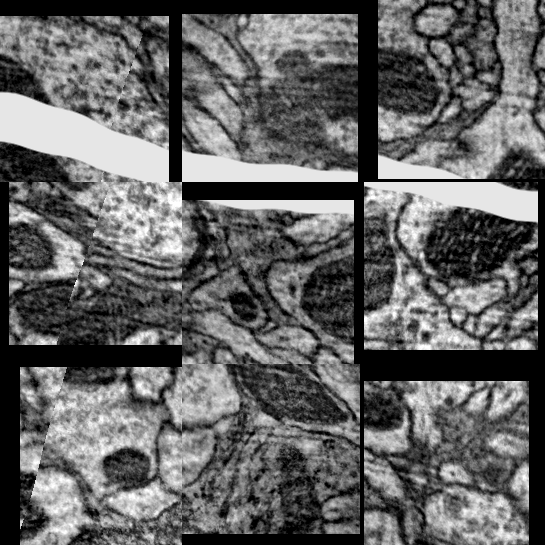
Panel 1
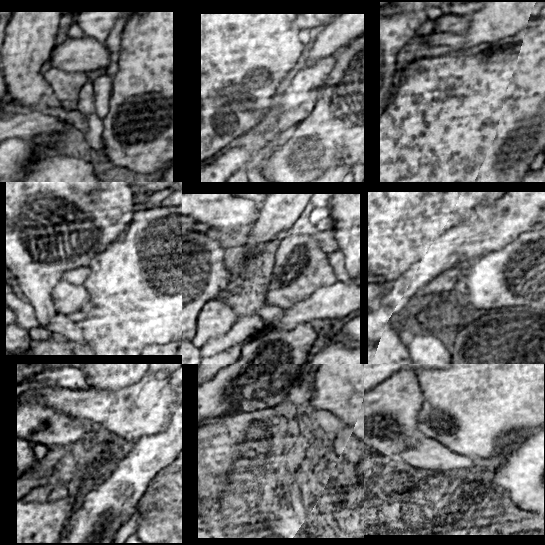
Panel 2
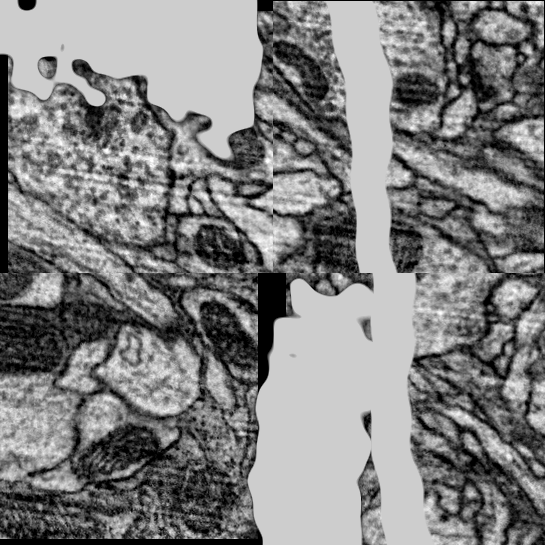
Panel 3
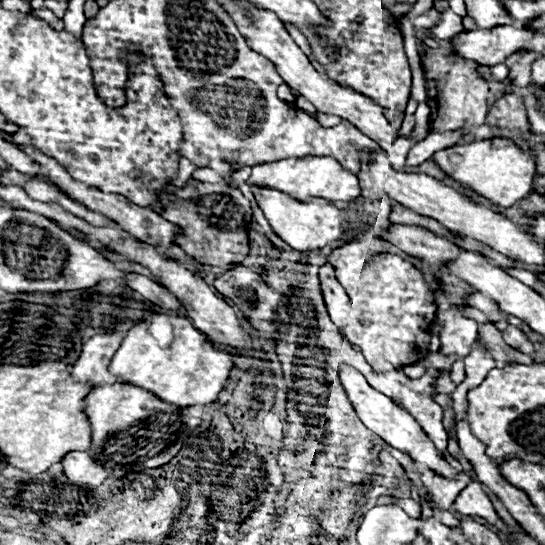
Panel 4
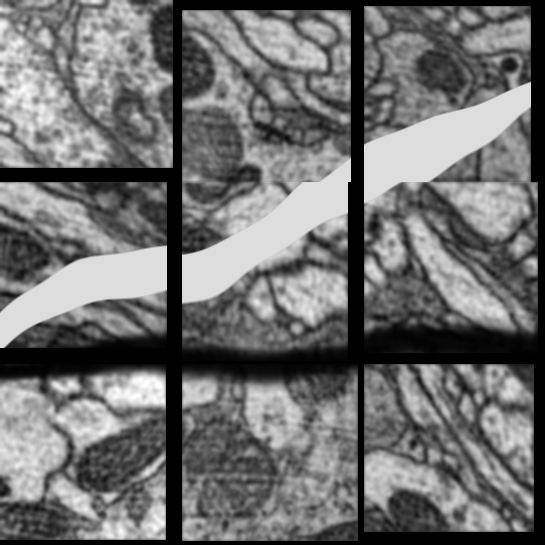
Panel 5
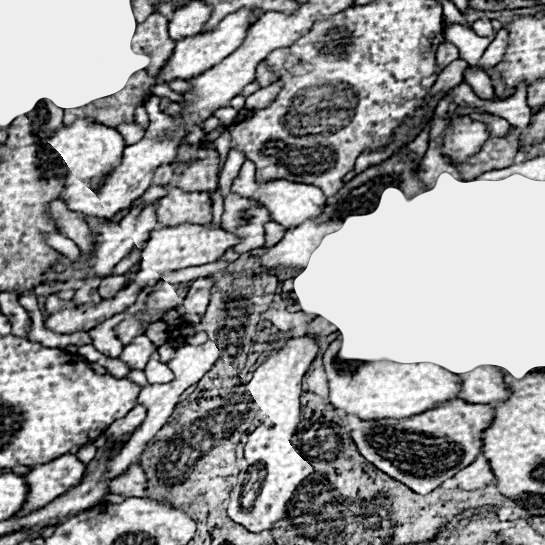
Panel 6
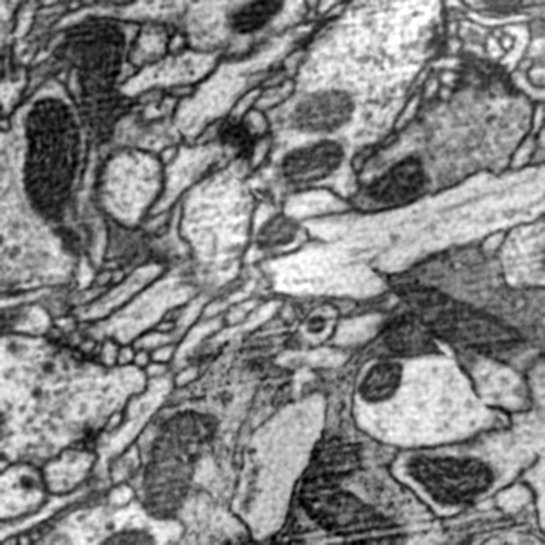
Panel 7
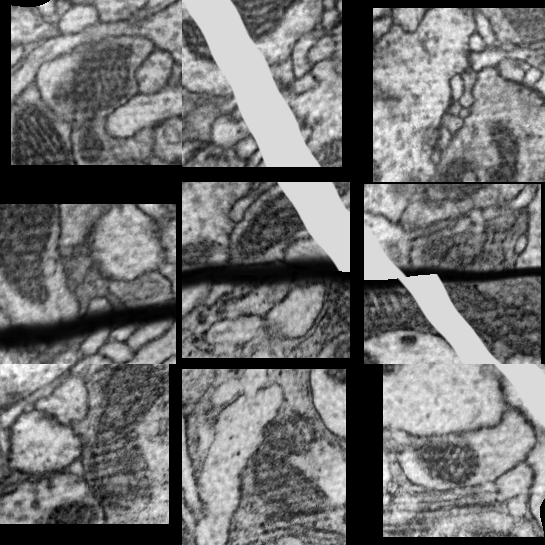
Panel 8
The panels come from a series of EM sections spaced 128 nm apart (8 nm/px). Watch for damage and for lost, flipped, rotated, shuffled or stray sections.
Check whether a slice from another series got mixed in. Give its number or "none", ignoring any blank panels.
none

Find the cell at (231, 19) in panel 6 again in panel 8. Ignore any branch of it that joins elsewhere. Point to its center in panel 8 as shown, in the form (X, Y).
(144, 110)

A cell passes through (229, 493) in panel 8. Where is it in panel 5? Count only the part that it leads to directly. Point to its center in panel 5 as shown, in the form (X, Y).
(274, 418)

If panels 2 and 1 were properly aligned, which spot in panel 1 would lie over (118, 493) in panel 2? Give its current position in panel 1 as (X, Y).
(414, 526)

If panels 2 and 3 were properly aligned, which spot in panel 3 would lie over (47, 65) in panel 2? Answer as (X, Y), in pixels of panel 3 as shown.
(518, 38)

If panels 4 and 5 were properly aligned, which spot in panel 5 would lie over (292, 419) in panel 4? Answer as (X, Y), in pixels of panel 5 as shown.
(294, 408)

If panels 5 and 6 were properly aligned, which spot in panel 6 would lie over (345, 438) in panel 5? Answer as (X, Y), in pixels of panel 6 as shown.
(211, 483)

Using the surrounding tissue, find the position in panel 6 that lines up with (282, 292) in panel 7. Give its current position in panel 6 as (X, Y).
(258, 269)

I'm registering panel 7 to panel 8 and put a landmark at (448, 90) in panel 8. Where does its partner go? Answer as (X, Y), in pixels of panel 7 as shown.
(417, 62)

